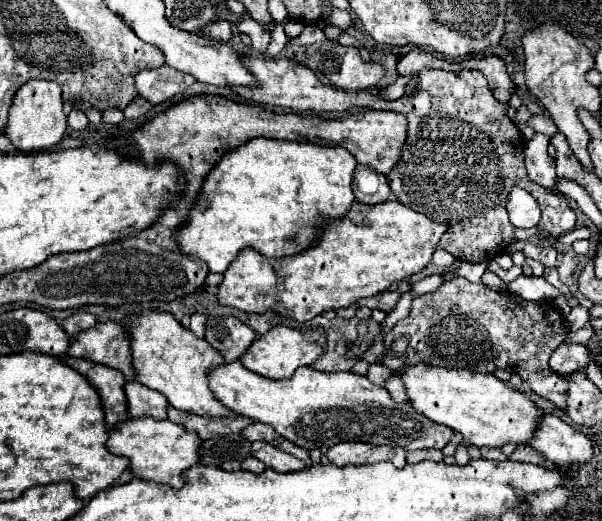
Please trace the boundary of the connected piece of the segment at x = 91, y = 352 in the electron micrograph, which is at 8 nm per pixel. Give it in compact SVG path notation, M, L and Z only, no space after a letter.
M97 323L71 341L69 355L109 365L113 369L119 369L125 375L125 381L137 381L129 339L131 335L121 323Z

